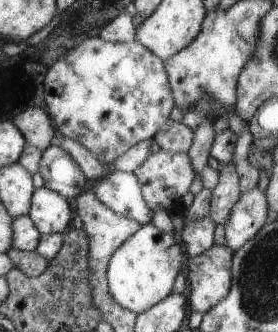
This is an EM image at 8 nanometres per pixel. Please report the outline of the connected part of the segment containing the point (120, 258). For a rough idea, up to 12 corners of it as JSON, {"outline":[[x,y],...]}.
{"outline":[[140,225],[109,258],[116,304],[136,314],[171,293],[183,252]]}

